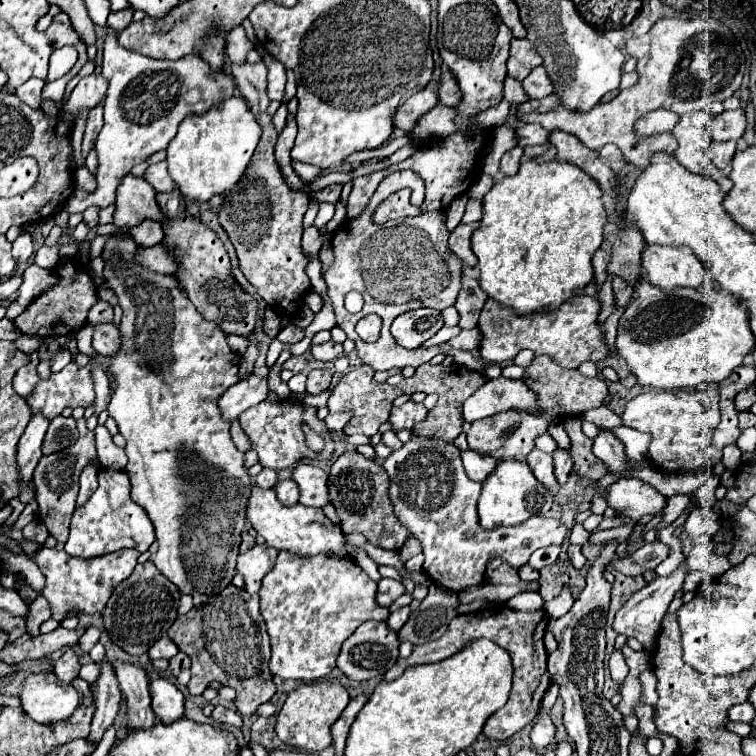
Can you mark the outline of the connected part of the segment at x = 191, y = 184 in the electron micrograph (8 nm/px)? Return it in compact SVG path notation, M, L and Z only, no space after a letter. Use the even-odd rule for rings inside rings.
M229 97L223 103L211 107L203 115L187 115L177 135L167 145L169 175L183 193L185 201L207 203L213 195L229 191L251 161L251 155L259 143L261 127L255 115L249 111L243 97Z

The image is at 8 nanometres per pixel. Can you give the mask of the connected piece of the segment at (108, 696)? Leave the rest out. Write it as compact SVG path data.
M101 661L101 675L97 679L97 683L91 685L95 691L95 705L97 711L93 715L93 723L91 723L91 733L87 737L87 741L91 743L99 743L103 733L113 725L117 711L119 711L119 703L121 703L121 691L113 673L113 667L109 665L109 661Z

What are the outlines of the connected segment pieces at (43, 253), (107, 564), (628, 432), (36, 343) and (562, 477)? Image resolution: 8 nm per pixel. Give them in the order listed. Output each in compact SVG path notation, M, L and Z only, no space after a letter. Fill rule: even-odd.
M42 246L35 252L34 263L44 269L53 269L59 262L58 246Z
M41 547L35 553L33 561L45 575L45 587L41 589L41 595L49 601L51 617L61 623L71 611L87 613L87 615L103 611L115 587L133 573L137 565L137 557L139 553L135 549L123 549L111 555L103 555L101 559L75 559L75 557L69 557L63 549L57 551L57 549Z
M625 425L613 427L611 433L625 443L627 455L629 455L631 459L635 459L637 463L647 461L647 435L641 435L641 431L629 429L629 427L625 427Z
M21 335L17 341L15 341L15 345L23 351L23 353L31 353L31 351L35 351L35 349L39 349L41 347L41 337L31 337L31 335Z
M557 449L557 451L553 453L553 461L555 461L555 477L557 477L557 481L563 485L563 483L569 479L571 471L573 471L573 459L569 457L569 453Z

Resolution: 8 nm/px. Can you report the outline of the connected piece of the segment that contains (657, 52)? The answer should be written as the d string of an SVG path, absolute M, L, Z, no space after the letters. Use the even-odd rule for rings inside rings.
M663 17L645 35L627 39L627 53L631 57L637 57L639 83L633 85L627 91L621 91L615 99L611 99L607 103L597 103L589 113L579 113L579 111L571 111L565 107L560 107L546 113L515 113L515 117L521 123L539 123L547 131L561 129L561 131L573 133L587 147L591 147L595 151L601 149L605 143L613 143L621 149L621 153L625 155L625 161L643 169L650 164L652 155L657 151L663 151L663 153L673 153L675 151L675 139L671 135L657 135L657 137L647 137L647 139L641 139L641 141L635 139L633 123L643 113L649 113L653 109L671 109L675 113L687 113L691 109L703 109L711 101L725 101L741 87L741 79L745 75L745 55L741 51L739 41L735 39L735 35L721 21L711 19L711 17L709 19L705 19L705 17L695 17L695 19Z

